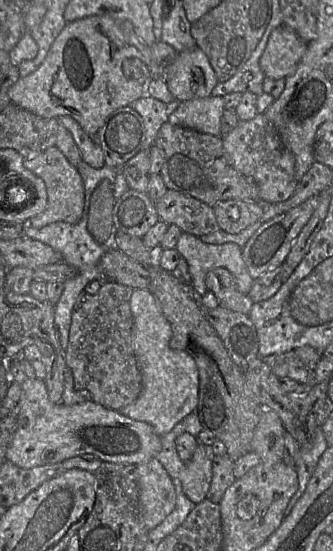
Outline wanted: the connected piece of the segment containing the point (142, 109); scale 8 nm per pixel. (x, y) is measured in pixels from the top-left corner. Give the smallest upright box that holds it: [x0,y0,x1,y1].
[130,96,177,150]

